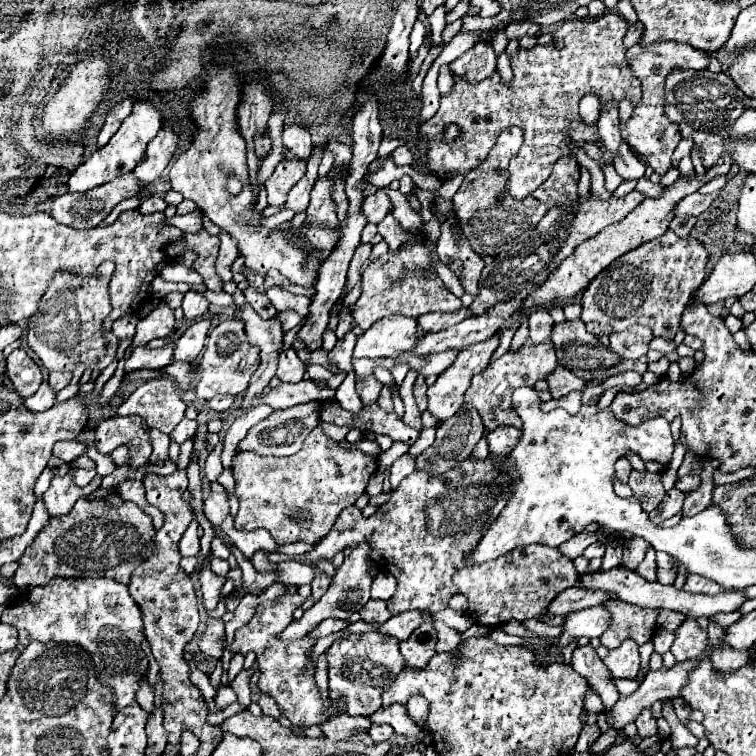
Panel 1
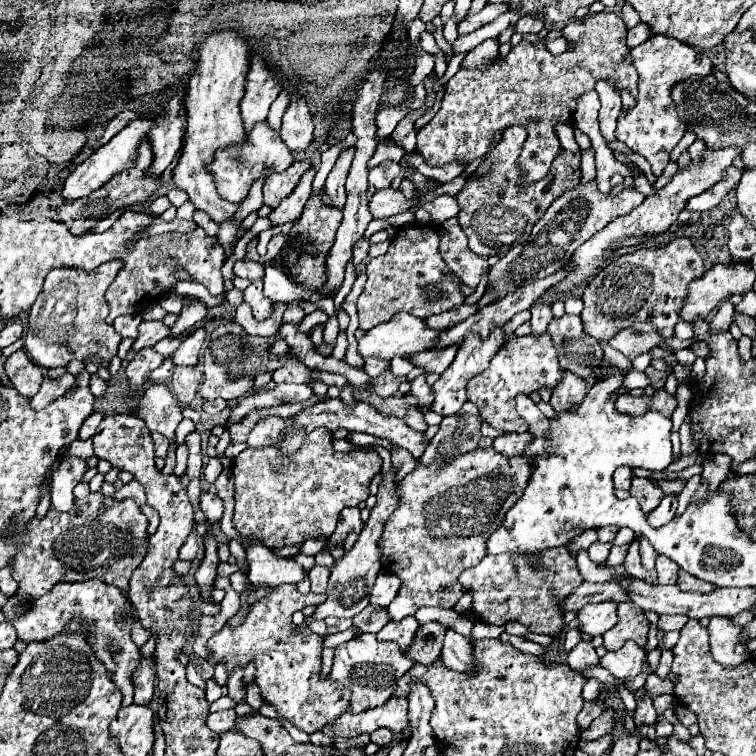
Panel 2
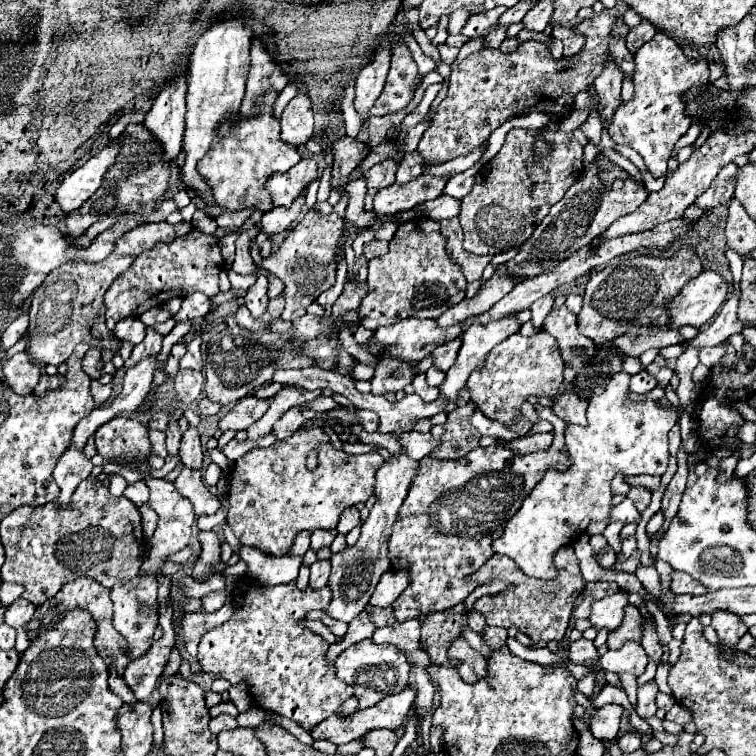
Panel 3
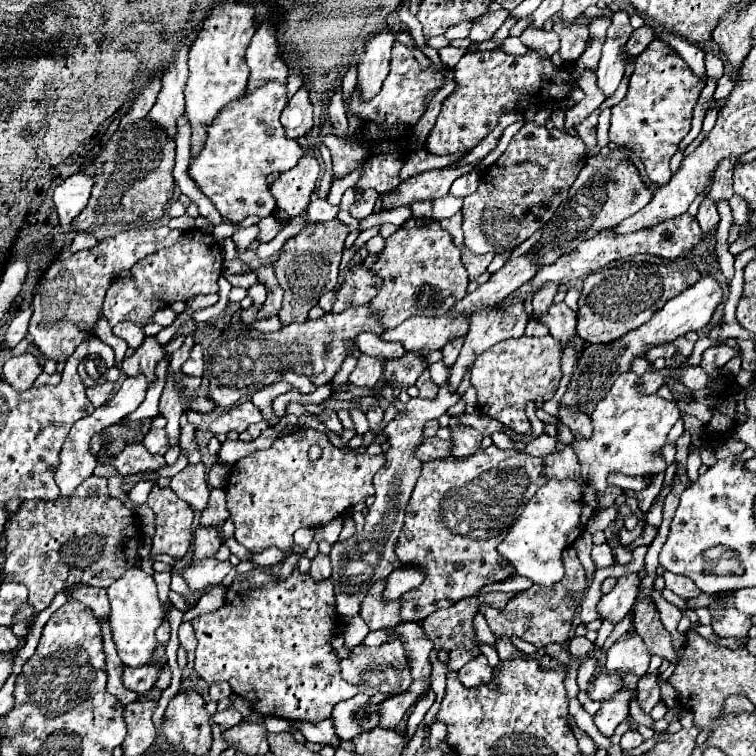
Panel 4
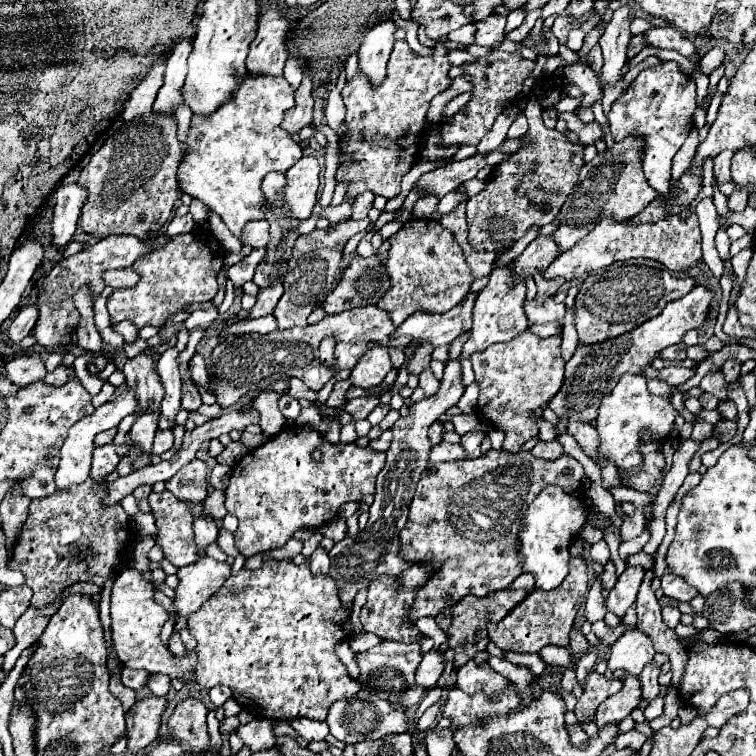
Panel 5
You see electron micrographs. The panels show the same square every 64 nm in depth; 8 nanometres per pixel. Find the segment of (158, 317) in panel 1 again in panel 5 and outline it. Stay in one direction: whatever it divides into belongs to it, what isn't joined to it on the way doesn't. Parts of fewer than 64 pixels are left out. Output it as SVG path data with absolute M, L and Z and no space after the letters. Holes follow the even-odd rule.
M140 352L138 356L130 358L124 364L122 372L124 372L128 384L132 384L132 388L136 390L136 396L138 396L136 410L144 410L150 406L152 412L158 414L160 400L164 396L164 388L162 388L160 376L156 372L154 356L156 356L156 352Z

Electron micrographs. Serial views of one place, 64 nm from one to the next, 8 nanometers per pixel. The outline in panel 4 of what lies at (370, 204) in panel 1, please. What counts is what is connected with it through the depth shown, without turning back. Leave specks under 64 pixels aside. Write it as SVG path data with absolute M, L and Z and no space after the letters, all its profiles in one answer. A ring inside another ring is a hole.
M446 166L442 170L430 170L422 172L410 180L400 182L400 188L396 192L388 192L388 196L382 198L382 210L398 208L398 206L410 206L418 200L436 200L440 196L446 196L450 190L450 184L462 176L468 174L474 166Z

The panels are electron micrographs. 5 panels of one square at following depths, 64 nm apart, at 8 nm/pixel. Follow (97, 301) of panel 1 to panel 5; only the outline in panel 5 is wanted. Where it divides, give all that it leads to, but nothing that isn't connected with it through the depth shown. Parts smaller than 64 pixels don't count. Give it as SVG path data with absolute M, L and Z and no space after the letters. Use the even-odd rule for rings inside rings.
M128 234L128 236L106 236L102 240L98 240L94 246L70 256L70 258L62 258L44 278L44 284L40 288L38 294L38 322L36 328L32 330L32 336L36 338L36 344L40 344L46 352L56 352L56 354L68 354L68 346L74 346L72 336L78 330L80 324L80 312L74 306L72 296L82 288L90 288L92 298L98 298L102 294L102 290L106 288L102 276L106 270L110 268L128 268L132 266L140 256L146 256L150 250L156 250L160 246L164 246L170 240L168 234L154 234L148 236L144 240Z

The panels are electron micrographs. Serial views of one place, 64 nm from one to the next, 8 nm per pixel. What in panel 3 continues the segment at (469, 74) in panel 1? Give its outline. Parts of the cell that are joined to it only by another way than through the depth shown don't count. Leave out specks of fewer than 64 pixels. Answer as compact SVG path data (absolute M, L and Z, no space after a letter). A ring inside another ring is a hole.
M500 28L496 32L490 32L486 36L486 40L484 40L484 48L482 50L496 50L504 38L506 38L506 28Z

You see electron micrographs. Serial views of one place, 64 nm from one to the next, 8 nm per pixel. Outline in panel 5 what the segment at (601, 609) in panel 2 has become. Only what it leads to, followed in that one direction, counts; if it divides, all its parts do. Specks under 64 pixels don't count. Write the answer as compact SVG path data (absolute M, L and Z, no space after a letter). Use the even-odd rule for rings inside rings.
M634 566L634 568L626 568L620 576L616 586L610 590L608 598L604 600L604 606L608 612L614 612L618 618L622 618L626 614L626 610L634 604L640 582L644 576L644 568L642 566Z

